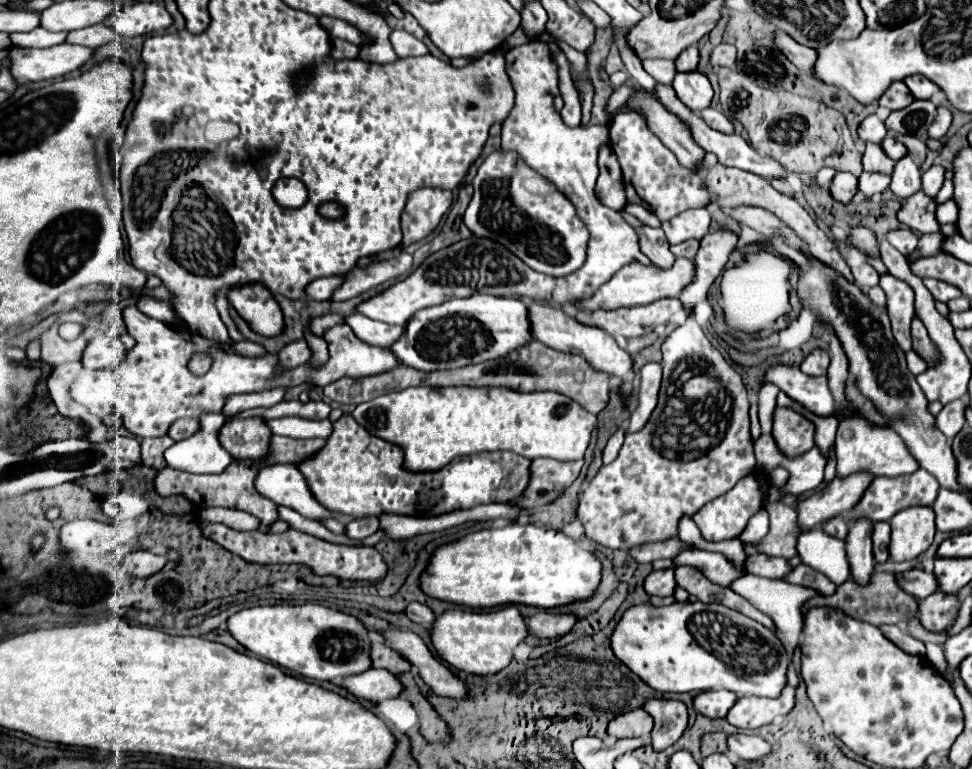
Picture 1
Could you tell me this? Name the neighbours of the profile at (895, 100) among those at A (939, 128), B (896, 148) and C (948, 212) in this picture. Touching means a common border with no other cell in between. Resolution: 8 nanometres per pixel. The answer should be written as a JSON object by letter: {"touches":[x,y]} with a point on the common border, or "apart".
{"A":"apart","B":"apart","C":"apart"}

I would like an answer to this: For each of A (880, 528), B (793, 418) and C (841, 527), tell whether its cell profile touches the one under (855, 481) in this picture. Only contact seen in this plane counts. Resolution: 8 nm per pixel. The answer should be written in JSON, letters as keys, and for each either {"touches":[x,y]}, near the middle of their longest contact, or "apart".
{"A":"apart","B":"apart","C":{"touches":[834,516]}}

